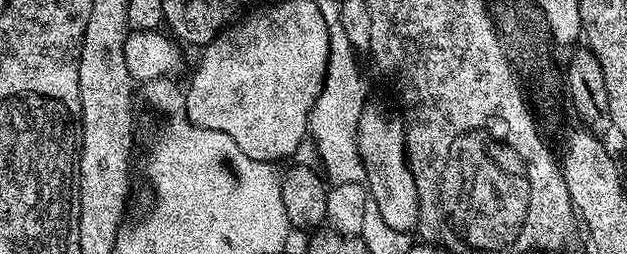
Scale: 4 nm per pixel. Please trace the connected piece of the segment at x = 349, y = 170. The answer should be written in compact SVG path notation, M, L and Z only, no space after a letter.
M318 96L309 113L309 133L319 150L323 174L333 184L355 184L366 181L365 166L360 158L357 129L367 96Z

